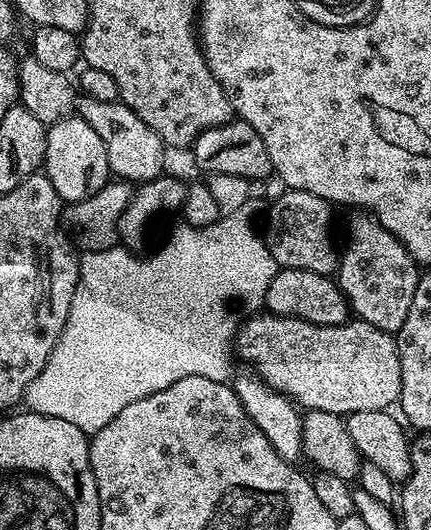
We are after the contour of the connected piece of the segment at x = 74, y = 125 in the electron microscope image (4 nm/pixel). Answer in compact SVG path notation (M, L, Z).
M72 115L53 123L47 131L47 150L43 156L45 172L57 191L60 201L70 203L89 199L105 187L112 176L109 159L105 155L105 143L101 143L97 131L78 115Z

